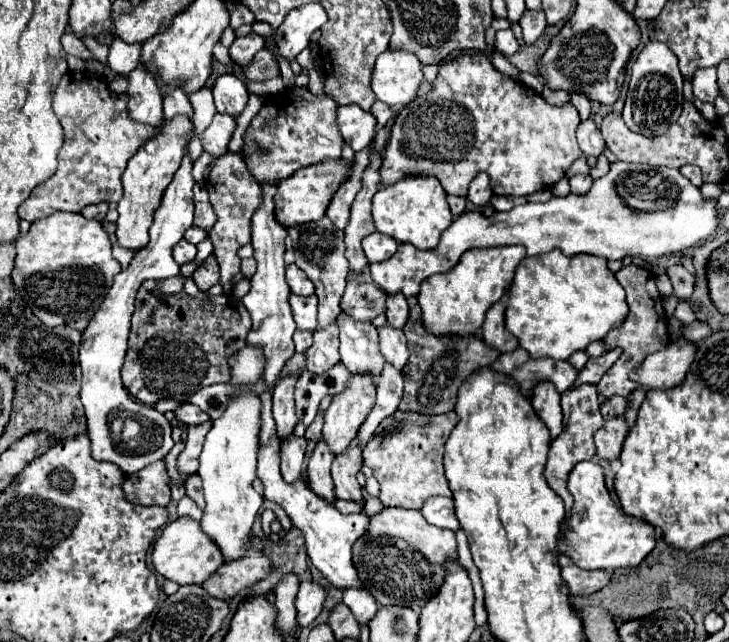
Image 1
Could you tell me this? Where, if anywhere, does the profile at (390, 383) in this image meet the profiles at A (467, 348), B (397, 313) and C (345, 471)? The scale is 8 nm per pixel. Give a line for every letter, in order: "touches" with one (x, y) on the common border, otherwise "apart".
A: touches (403, 391)
B: apart
C: touches (358, 445)

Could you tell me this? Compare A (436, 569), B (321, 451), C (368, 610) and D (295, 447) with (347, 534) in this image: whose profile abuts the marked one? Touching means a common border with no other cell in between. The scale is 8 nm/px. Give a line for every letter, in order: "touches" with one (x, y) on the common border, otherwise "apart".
A: touches (352, 555)
B: touches (317, 494)
C: touches (354, 588)
D: touches (280, 469)

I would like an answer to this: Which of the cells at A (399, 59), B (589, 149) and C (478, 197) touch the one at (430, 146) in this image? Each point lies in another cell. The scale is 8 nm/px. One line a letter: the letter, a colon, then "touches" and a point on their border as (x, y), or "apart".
A: touches (407, 104)
B: touches (577, 140)
C: touches (475, 176)

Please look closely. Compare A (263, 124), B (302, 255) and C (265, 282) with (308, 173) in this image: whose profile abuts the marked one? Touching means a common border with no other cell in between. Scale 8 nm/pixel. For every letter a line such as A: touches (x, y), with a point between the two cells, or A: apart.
A: touches (304, 167)
B: touches (306, 223)
C: touches (274, 209)

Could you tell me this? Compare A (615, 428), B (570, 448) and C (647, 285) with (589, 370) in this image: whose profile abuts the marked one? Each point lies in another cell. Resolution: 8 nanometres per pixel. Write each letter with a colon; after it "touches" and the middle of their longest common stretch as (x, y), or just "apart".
A: apart
B: touches (585, 383)
C: touches (613, 362)

